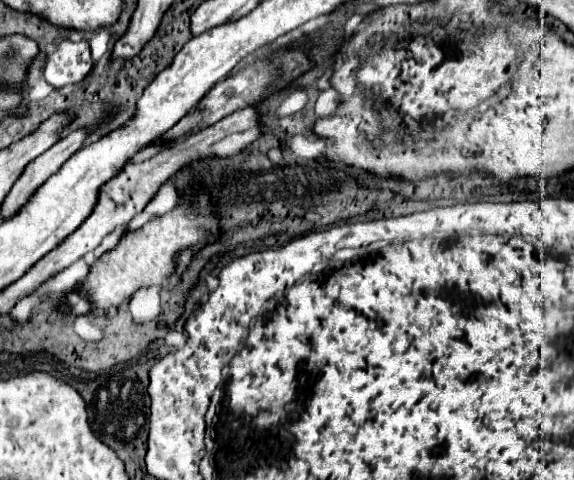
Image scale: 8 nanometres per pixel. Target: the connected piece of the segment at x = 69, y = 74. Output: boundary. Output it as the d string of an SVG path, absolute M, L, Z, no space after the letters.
M62 40L56 50L46 58L44 78L48 84L60 90L64 86L82 82L92 70L92 66L94 62L90 56L90 44L86 40Z

